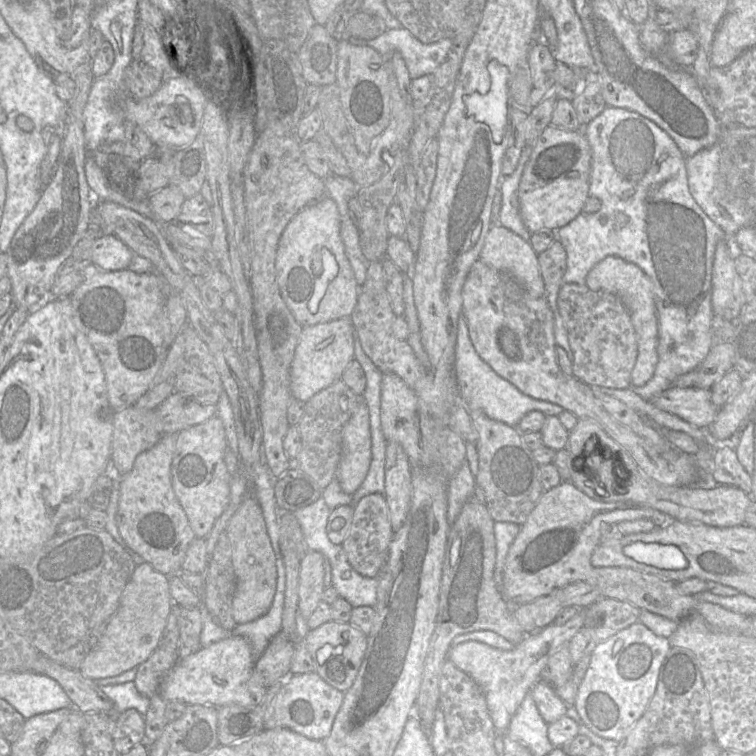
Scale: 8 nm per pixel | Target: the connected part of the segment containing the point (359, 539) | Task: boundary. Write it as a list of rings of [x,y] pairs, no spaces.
[[[384,494],[362,497],[354,508],[349,533],[341,544],[353,569],[364,577],[378,577],[386,563],[393,533]]]

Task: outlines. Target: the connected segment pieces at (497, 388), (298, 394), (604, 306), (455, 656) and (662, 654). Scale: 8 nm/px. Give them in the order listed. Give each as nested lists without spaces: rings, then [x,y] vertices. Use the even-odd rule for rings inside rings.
[[[459,318],[455,346],[455,371],[460,398],[469,411],[481,410],[489,418],[516,427],[520,420],[529,412],[538,410],[544,415],[558,416],[564,409],[554,403],[534,399],[522,393],[513,384],[499,376],[477,354],[470,340],[466,320]]]
[[[349,318],[303,327],[290,365],[292,397],[307,402],[316,393],[340,380],[353,359],[354,328]]]
[[[568,283],[561,286],[557,304],[573,353],[572,375],[590,386],[629,388],[638,344],[630,315],[620,298],[610,292],[592,291],[585,284]]]
[[[584,609],[563,625],[551,624],[537,632],[527,634],[511,651],[503,651],[487,644],[469,641],[450,649],[449,660],[469,675],[485,694],[488,711],[499,735],[507,733],[511,719],[531,689],[542,680],[548,659],[567,645],[584,625]]]
[[[636,622],[596,645],[581,681],[573,707],[596,735],[619,743],[649,705],[657,686],[660,667],[671,648],[668,638],[655,635]]]

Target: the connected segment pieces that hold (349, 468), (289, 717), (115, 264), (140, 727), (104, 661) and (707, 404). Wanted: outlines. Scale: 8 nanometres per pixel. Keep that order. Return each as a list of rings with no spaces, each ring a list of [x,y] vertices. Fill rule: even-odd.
[[[361,401],[343,430],[342,455],[336,472],[341,489],[353,495],[371,462],[371,433],[367,405]]]
[[[316,671],[305,674],[290,673],[271,705],[265,730],[282,727],[312,740],[324,741],[331,733],[344,696],[344,692],[329,685]]]
[[[103,234],[92,246],[91,263],[107,271],[128,269],[134,253],[114,234]]]
[[[128,709],[117,714],[116,729],[112,735],[115,749],[121,754],[129,752],[134,746],[143,742],[145,737],[144,715],[135,709]]]
[[[149,563],[136,565],[121,595],[118,609],[78,670],[83,676],[97,680],[137,668],[159,646],[172,603],[169,577],[156,571]]]
[[[670,386],[651,402],[658,409],[678,416],[699,429],[708,429],[720,408],[711,400],[710,389]]]

